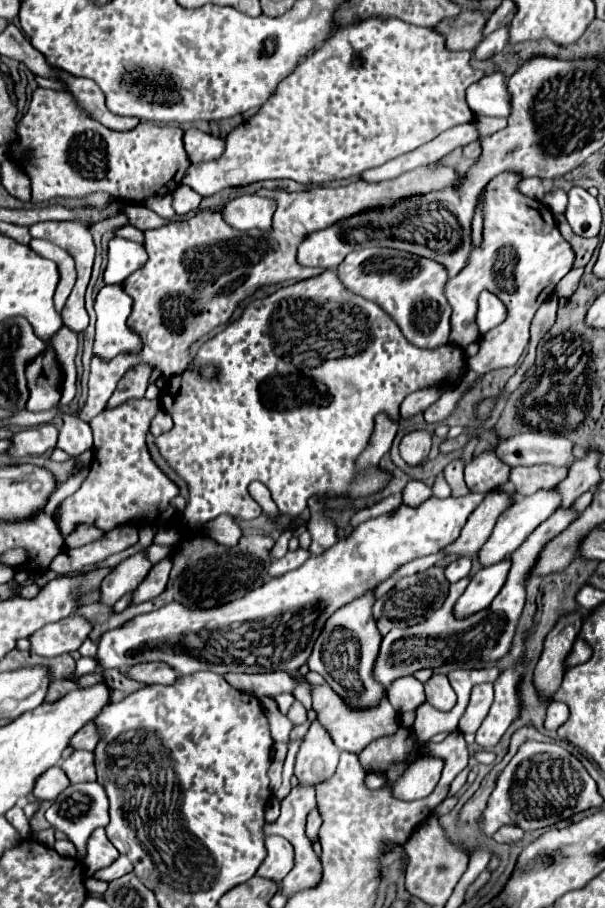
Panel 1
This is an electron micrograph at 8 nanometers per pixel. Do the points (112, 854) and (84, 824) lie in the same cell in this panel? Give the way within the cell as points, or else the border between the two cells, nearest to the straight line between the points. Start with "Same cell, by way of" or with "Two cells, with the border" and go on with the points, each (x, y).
Two cells, with the border (82, 860), (86, 856), (86, 845), (90, 835), (96, 829), (105, 828)

